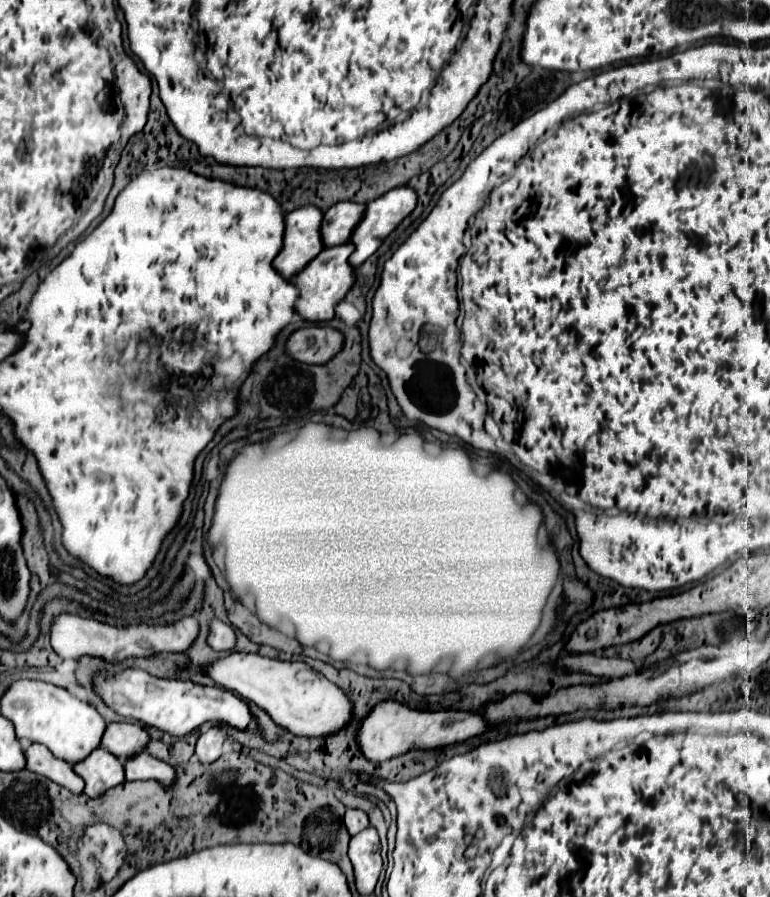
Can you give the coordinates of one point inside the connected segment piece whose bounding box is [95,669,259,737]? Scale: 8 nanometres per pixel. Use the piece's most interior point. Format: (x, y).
(177, 707)

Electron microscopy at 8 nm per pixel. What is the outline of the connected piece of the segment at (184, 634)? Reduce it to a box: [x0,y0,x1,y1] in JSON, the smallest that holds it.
[51,613,199,663]

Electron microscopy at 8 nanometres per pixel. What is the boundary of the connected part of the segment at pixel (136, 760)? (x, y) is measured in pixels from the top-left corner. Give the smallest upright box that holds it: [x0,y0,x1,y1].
[125,753,175,787]

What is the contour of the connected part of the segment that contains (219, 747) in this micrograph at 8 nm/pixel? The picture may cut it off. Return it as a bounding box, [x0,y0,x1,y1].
[195,727,225,763]

